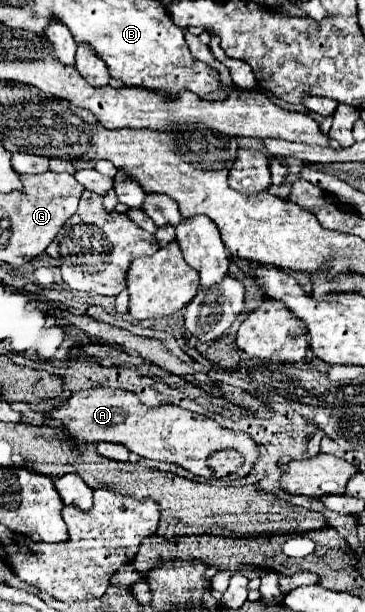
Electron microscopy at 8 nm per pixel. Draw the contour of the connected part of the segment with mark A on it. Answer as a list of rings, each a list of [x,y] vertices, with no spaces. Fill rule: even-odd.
[[[88,389],[72,395],[66,403],[50,411],[52,419],[58,419],[64,423],[66,431],[76,441],[88,441],[88,443],[120,443],[128,451],[138,453],[146,459],[158,459],[158,461],[170,461],[176,465],[182,465],[184,469],[192,471],[194,475],[206,477],[206,459],[214,451],[232,447],[242,453],[244,465],[240,471],[240,477],[248,475],[248,471],[254,467],[258,459],[258,443],[244,431],[234,431],[218,425],[214,419],[206,415],[190,413],[188,409],[182,409],[178,405],[158,405],[158,407],[146,407],[136,393],[124,391],[124,389]]]

